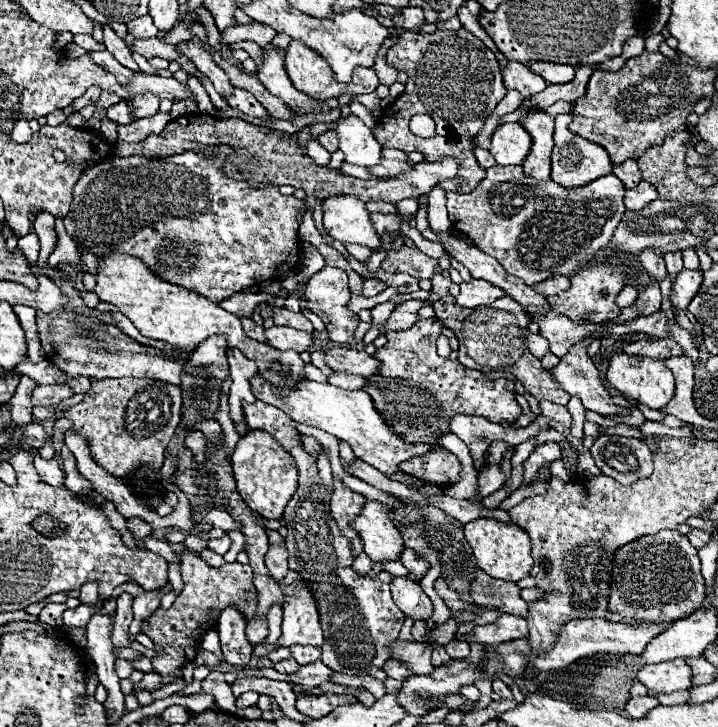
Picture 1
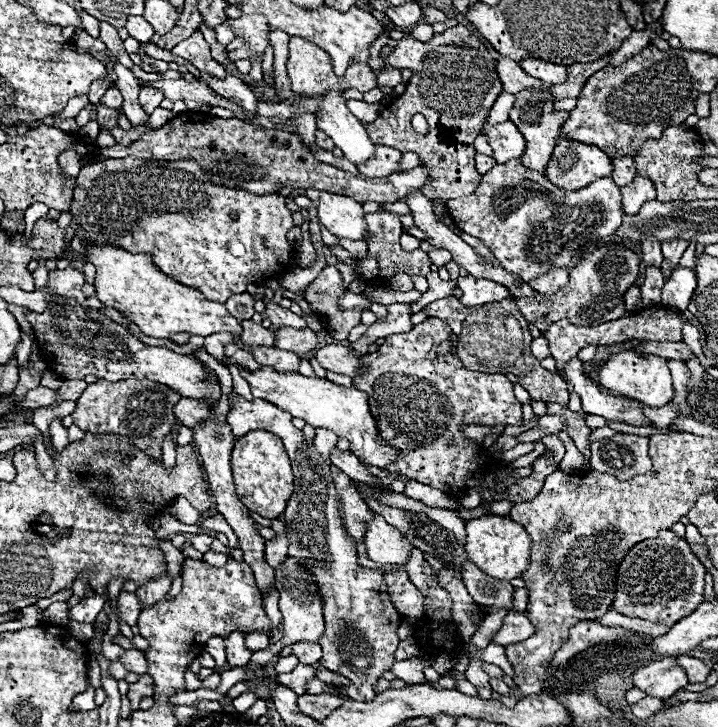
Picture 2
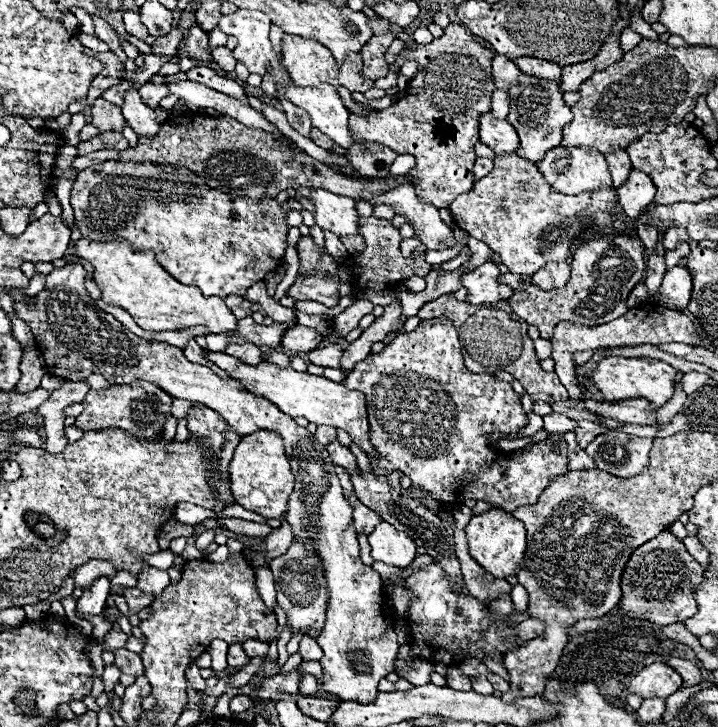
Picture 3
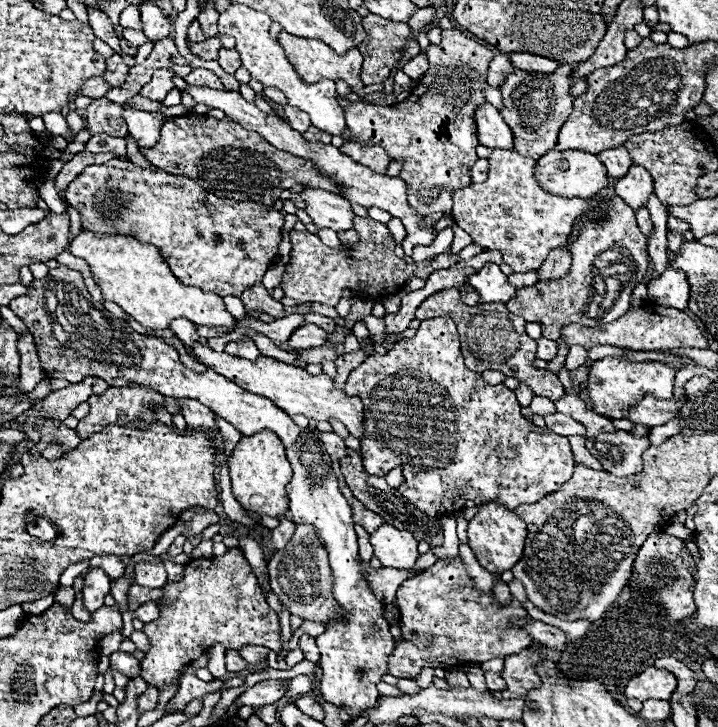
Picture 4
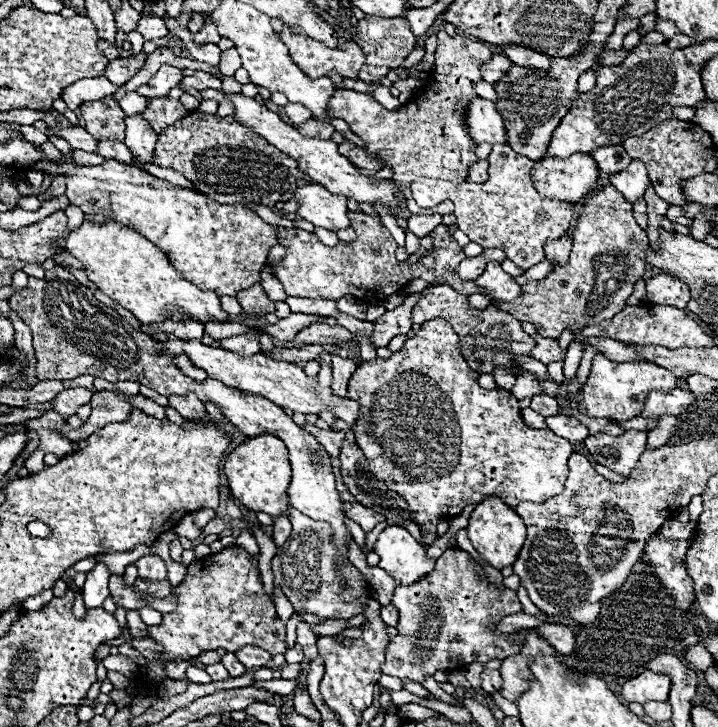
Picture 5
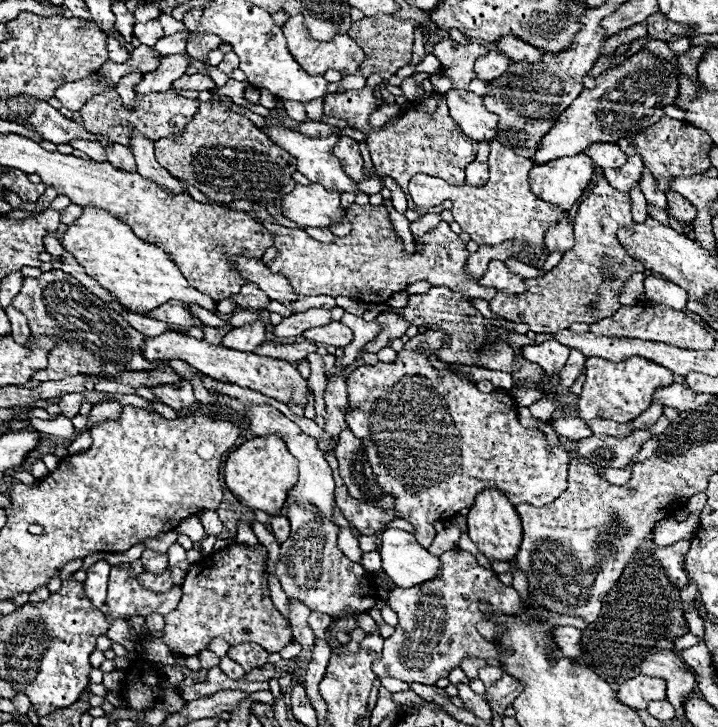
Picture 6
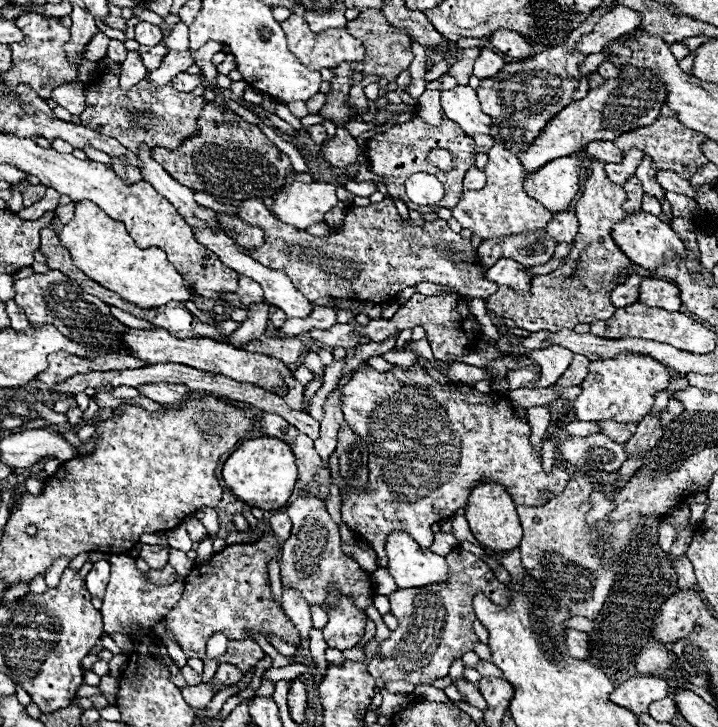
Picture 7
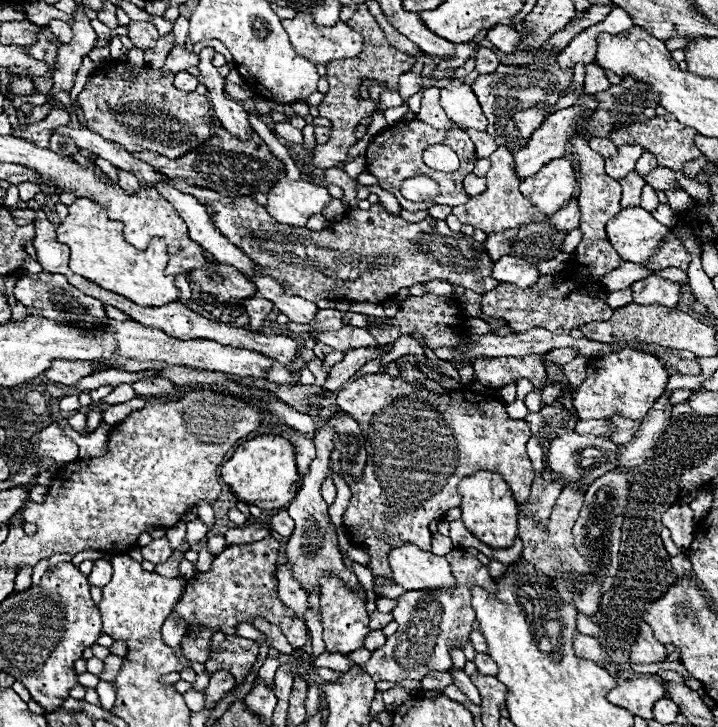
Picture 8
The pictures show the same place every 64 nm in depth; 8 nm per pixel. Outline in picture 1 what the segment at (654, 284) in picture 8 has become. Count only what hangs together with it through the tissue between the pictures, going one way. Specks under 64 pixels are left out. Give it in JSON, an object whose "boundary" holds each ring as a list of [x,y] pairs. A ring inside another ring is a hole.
{"boundary":[[[682,268],[676,274],[674,284],[672,284],[672,292],[668,296],[672,308],[686,310],[688,304],[692,302],[692,298],[696,296],[698,288],[700,288],[700,282],[702,282],[702,272],[700,270],[686,270],[686,268]]]}

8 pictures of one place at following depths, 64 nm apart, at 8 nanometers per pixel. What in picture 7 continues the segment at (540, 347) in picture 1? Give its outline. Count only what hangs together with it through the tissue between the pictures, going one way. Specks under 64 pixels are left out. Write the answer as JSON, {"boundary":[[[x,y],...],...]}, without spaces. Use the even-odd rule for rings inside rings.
{"boundary":[[[550,346],[550,348],[542,348],[542,350],[534,350],[528,352],[526,356],[530,356],[532,360],[536,360],[542,368],[542,375],[537,382],[529,382],[524,388],[548,388],[552,386],[568,368],[568,364],[572,362],[572,352],[568,348],[562,346]]]}

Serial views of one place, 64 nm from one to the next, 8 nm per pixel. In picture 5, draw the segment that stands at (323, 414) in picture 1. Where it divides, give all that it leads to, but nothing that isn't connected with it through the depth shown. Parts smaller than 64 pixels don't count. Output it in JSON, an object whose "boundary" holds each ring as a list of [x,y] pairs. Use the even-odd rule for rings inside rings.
{"boundary":[[[174,334],[168,336],[168,340],[160,342],[160,352],[166,352],[168,356],[180,356],[186,354],[194,366],[206,370],[208,376],[216,376],[216,380],[238,388],[242,392],[248,394],[258,394],[264,396],[268,400],[272,400],[274,404],[282,406],[282,408],[290,408],[292,412],[302,412],[302,414],[320,414],[322,410],[330,410],[332,414],[340,416],[346,424],[354,424],[360,406],[354,400],[348,398],[338,398],[332,396],[330,392],[330,374],[332,374],[332,366],[324,364],[318,378],[310,378],[304,374],[304,370],[300,366],[294,366],[290,362],[280,362],[280,360],[272,360],[264,354],[256,354],[256,356],[240,356],[236,352],[228,352],[224,348],[214,348],[214,346],[206,346],[200,340],[180,340]]]}

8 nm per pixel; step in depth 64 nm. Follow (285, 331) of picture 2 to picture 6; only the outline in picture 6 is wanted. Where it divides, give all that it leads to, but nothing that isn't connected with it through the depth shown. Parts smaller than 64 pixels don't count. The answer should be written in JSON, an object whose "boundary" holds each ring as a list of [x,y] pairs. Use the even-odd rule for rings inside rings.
{"boundary":[[[332,322],[322,328],[310,328],[302,336],[314,344],[328,344],[328,346],[342,346],[342,348],[348,346],[354,338],[352,330],[342,322]]]}

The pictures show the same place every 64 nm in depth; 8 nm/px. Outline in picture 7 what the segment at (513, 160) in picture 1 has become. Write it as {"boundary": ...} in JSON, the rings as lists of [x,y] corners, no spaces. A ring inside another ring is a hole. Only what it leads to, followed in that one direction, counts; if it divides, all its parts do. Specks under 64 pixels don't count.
{"boundary":[[[456,86],[440,94],[442,110],[448,120],[458,122],[458,126],[468,134],[490,134],[490,116],[480,110],[476,90],[470,86]]]}

